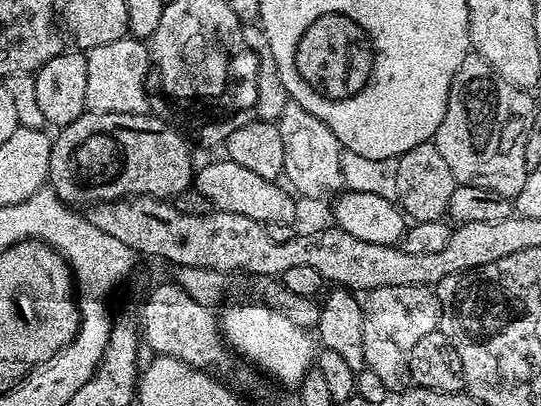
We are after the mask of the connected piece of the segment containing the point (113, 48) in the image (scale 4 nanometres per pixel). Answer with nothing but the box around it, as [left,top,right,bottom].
[85,36,151,114]

